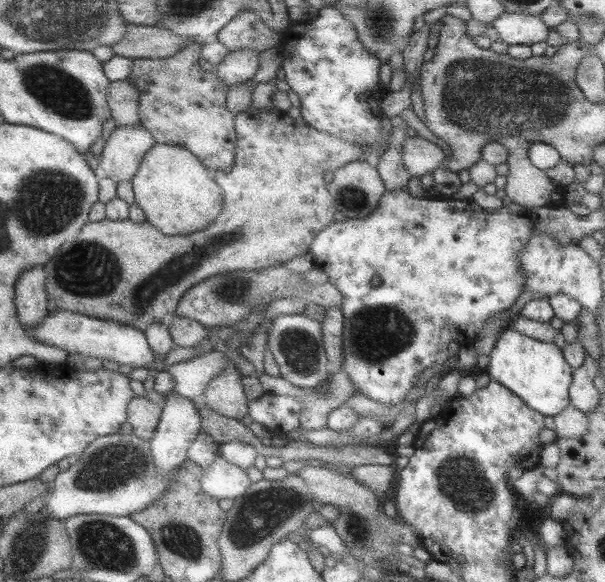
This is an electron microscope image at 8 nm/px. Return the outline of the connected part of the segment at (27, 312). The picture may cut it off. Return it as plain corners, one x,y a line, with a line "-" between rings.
43,265
30,267
19,276
16,305
20,322
25,329
34,328
46,319
50,300
46,283
47,271

